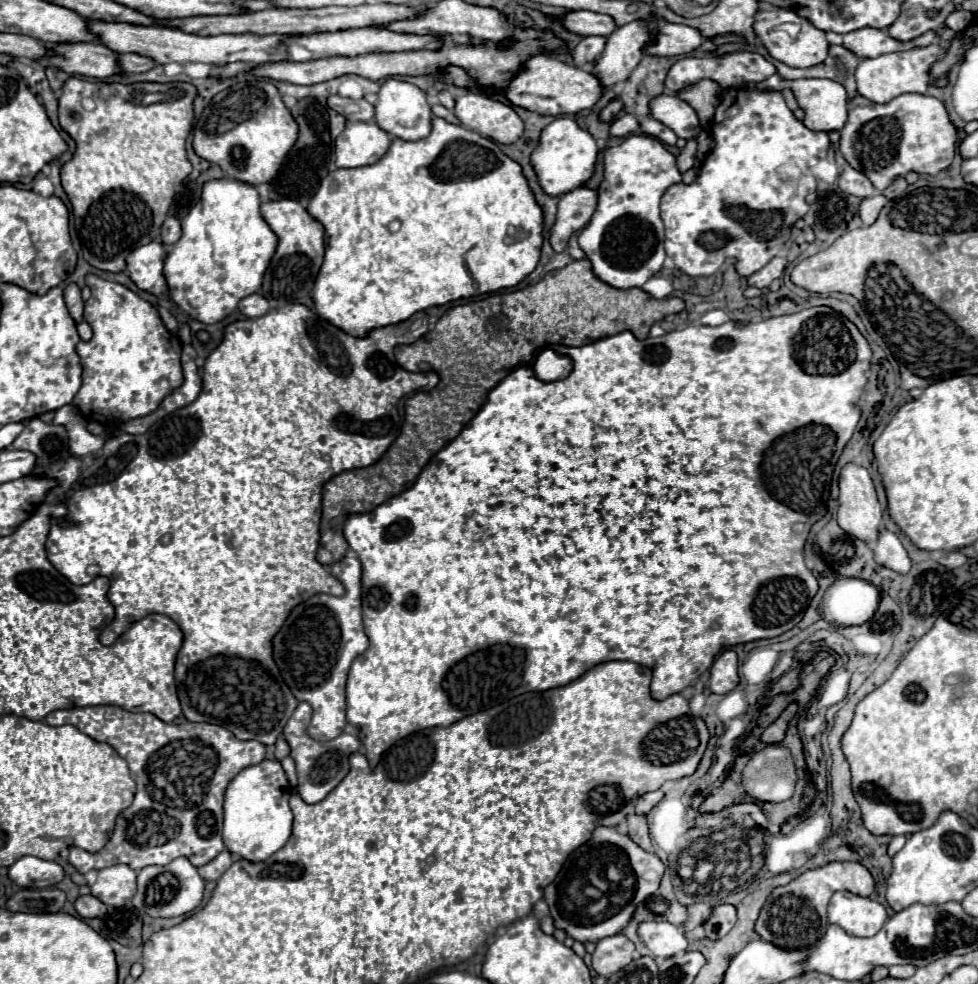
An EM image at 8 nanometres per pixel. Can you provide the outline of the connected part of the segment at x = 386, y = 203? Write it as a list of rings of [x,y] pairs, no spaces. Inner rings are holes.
[[[433,119],[433,129],[425,139],[419,139],[419,141],[393,139],[389,151],[375,165],[357,167],[357,169],[335,169],[333,173],[329,173],[321,181],[321,187],[315,193],[315,197],[309,201],[307,213],[325,227],[325,239],[327,239],[325,259],[311,291],[311,299],[315,303],[313,309],[321,319],[329,321],[331,325],[337,325],[337,329],[345,329],[345,333],[353,337],[365,337],[369,329],[397,325],[401,321],[407,321],[411,315],[425,311],[429,307],[439,307],[451,301],[471,299],[477,295],[515,287],[523,277],[527,277],[535,269],[537,259],[541,255],[541,245],[543,245],[543,235],[541,235],[543,213],[541,213],[541,207],[535,203],[535,197],[527,185],[527,179],[521,173],[521,167],[513,159],[503,155],[495,141],[481,137],[479,133],[469,131],[461,125],[453,125],[445,119]],[[391,221],[401,223],[397,233],[387,231],[387,223]]]

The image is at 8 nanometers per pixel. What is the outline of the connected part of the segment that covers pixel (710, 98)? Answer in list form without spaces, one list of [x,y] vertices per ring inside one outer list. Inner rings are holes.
[[[703,79],[679,93],[679,97],[697,111],[697,117],[699,117],[699,123],[703,129],[709,129],[709,125],[713,121],[713,113],[719,103],[717,95],[719,95],[719,85],[709,79]]]

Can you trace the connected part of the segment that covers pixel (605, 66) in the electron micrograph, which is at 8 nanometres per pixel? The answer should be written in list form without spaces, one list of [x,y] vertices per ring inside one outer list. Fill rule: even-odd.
[[[633,21],[617,27],[607,37],[607,45],[601,57],[597,57],[597,61],[593,63],[591,71],[601,81],[603,89],[611,89],[613,85],[629,79],[631,71],[641,61],[643,49],[649,39],[649,23],[645,21]]]

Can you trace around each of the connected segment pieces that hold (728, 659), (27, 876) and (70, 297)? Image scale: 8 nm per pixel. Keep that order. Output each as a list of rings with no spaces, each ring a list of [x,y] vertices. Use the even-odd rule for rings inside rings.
[[[725,649],[713,663],[711,667],[711,679],[709,679],[709,687],[713,693],[717,695],[725,695],[729,691],[733,691],[739,683],[739,675],[737,675],[737,655],[733,649]]]
[[[21,857],[9,867],[9,879],[19,887],[47,887],[63,881],[63,869],[55,861]]]
[[[69,283],[65,287],[65,303],[67,303],[67,309],[69,309],[71,317],[77,323],[83,321],[83,299],[81,299],[81,289],[77,287],[77,283]]]

